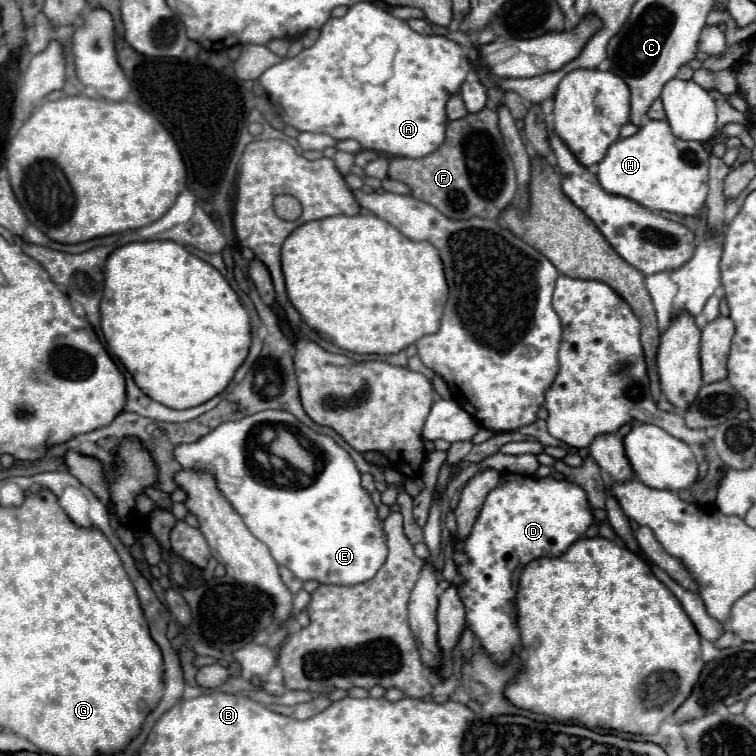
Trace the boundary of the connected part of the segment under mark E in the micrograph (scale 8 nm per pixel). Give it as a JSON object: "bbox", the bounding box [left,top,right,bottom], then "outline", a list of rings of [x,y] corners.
{"bbox":[175,413,387,585],"outline":[[[255,413],[239,421],[221,423],[199,441],[179,445],[175,457],[183,469],[211,473],[223,497],[243,517],[249,531],[269,547],[277,565],[291,569],[301,581],[359,585],[373,579],[387,559],[387,539],[383,535],[383,521],[377,517],[369,491],[361,485],[361,473],[351,455],[333,437],[315,433],[289,417],[285,423],[299,429],[305,439],[325,453],[323,467],[311,479],[291,479],[289,485],[259,481],[247,469],[245,443],[251,429],[261,425],[261,419],[263,413]]]}

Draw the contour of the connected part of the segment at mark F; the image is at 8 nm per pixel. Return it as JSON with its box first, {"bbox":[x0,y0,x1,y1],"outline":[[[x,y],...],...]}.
{"bbox":[387,109,517,219],"outline":[[[481,109],[479,113],[469,113],[463,119],[455,119],[447,123],[445,143],[427,157],[409,159],[409,157],[387,157],[389,159],[389,177],[397,179],[411,187],[411,195],[425,203],[437,207],[443,215],[451,219],[497,219],[499,213],[515,199],[517,193],[517,177],[513,169],[513,161],[503,145],[501,131],[497,127],[497,113],[493,109]]]}

